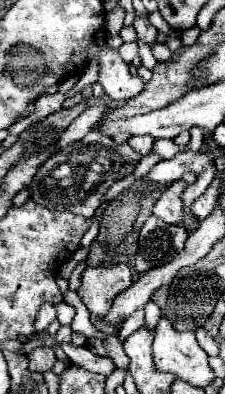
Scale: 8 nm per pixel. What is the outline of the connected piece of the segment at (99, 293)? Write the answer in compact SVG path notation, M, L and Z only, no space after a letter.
M103 263L97 267L87 267L81 275L81 285L77 295L85 303L90 313L105 316L113 299L129 289L133 283L133 271L127 263Z

